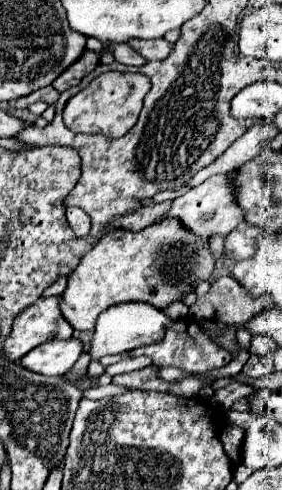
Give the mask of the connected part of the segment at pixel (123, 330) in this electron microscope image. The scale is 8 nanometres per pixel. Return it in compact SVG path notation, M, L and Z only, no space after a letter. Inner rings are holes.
M121 303L121 305L109 307L107 311L103 311L97 317L95 331L93 331L87 353L91 355L91 361L99 361L105 355L125 353L125 351L133 351L135 347L159 343L167 331L167 327L171 327L171 323L173 323L173 319L169 319L155 307L147 307L145 303Z

